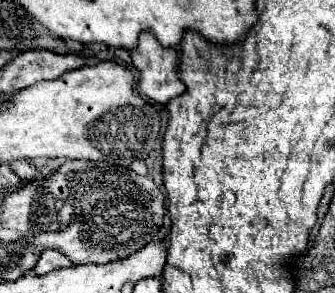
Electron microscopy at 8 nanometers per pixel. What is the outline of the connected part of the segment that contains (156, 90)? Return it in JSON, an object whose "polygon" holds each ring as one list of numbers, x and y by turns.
{"polygon":[[149,31,139,35,139,45,131,51,131,59,133,67,139,71,139,95,147,95,153,101,165,105,169,99,185,93,185,85,177,75,177,49,161,47]]}

